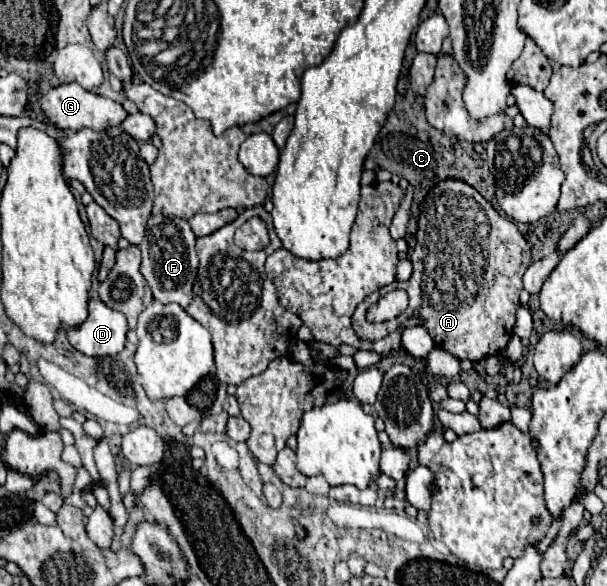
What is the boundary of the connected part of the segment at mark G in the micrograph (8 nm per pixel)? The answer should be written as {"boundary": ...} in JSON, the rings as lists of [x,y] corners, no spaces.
{"boundary":[[[62,84],[58,88],[52,88],[50,92],[42,94],[40,98],[40,108],[46,112],[52,124],[60,126],[62,130],[82,130],[82,128],[92,128],[92,130],[106,130],[112,126],[120,126],[122,120],[128,116],[122,104],[104,98],[100,94],[94,94],[90,90],[84,90],[80,84]]]}

